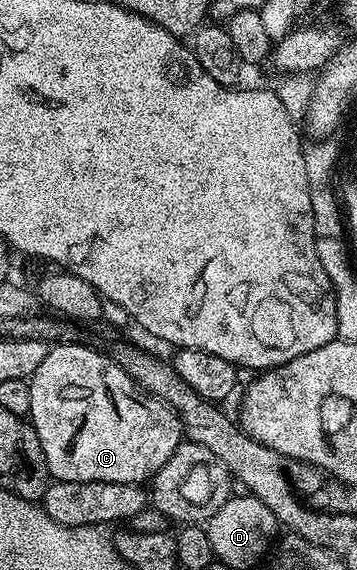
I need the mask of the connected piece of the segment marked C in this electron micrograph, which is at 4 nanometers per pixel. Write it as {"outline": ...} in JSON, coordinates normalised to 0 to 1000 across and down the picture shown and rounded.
{"outline":[[[230,600],[204,604],[154,602],[132,616],[123,635],[112,635],[112,642],[101,642],[101,649],[92,660],[81,661],[78,672],[87,684],[87,716],[78,735],[112,768],[112,782],[123,789],[129,816],[151,842],[176,842],[179,846],[347,846],[350,849],[406,851],[412,846],[429,844],[431,833],[454,823],[459,811],[471,811],[471,804],[482,804],[482,796],[515,777],[510,744],[499,737],[496,725],[473,711],[420,693],[417,688],[398,686],[375,672],[373,663],[294,616],[286,619],[272,618],[263,611],[238,611]]]}

